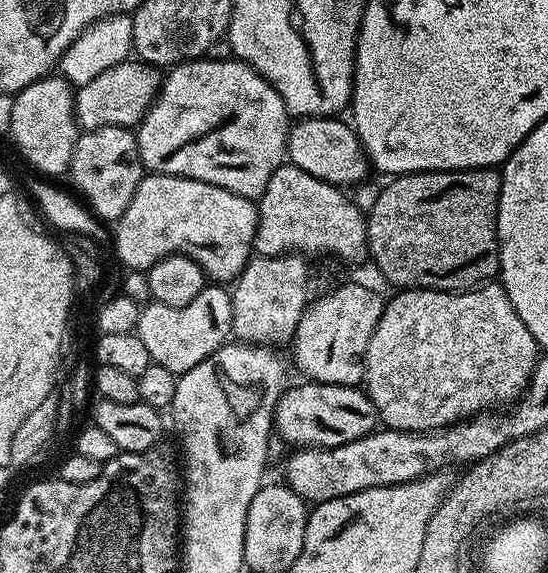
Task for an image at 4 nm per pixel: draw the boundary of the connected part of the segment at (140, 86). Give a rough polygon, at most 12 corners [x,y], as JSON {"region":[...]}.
{"region":[[152,63],[104,69],[74,92],[82,131],[137,128],[162,88]]}

